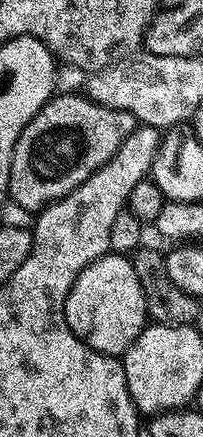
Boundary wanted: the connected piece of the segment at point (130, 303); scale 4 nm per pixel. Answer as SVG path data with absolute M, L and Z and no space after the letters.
M111 251L91 261L78 279L74 279L70 295L66 295L64 314L70 331L74 331L82 343L111 357L123 355L150 321L142 283L138 283L138 275L134 275L131 260Z

